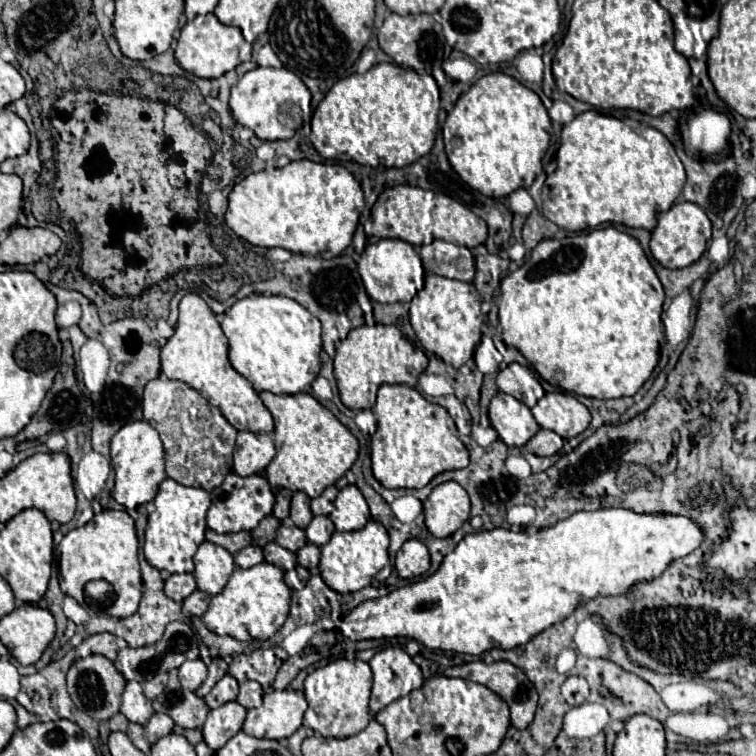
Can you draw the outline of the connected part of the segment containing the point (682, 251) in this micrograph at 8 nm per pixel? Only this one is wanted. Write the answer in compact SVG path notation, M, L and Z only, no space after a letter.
M679 202L673 204L667 212L657 214L657 226L651 236L651 254L665 268L687 268L687 264L693 264L701 258L711 236L711 220L703 212L703 208L693 202Z

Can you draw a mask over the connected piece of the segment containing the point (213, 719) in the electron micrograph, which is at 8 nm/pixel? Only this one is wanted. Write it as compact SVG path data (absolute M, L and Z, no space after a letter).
M227 702L215 710L209 710L207 720L203 724L203 738L211 750L219 750L225 746L229 738L233 738L243 722L247 710L237 702Z

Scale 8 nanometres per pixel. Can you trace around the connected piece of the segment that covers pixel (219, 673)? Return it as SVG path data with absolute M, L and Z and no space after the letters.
M213 658L213 662L209 664L209 674L207 674L207 680L201 684L201 688L195 692L197 696L207 696L209 690L215 686L217 680L221 680L223 676L227 674L227 662L223 658Z

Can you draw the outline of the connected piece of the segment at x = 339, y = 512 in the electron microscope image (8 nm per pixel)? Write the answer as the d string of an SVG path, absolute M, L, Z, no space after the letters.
M345 486L335 498L335 510L329 514L339 532L361 530L369 522L369 508L357 486Z

